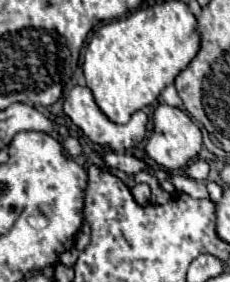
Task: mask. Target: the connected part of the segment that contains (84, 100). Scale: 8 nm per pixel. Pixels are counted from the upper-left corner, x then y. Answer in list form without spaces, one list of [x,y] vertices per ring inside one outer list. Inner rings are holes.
[[[74,86],[66,100],[64,100],[64,112],[70,116],[70,120],[94,142],[94,144],[100,144],[100,146],[110,146],[114,152],[124,152],[132,146],[136,146],[138,142],[144,140],[144,134],[146,134],[146,114],[142,110],[134,112],[130,122],[128,124],[114,124],[110,122],[104,112],[98,108],[98,104],[94,102],[94,96],[90,92],[90,88],[86,86]]]

